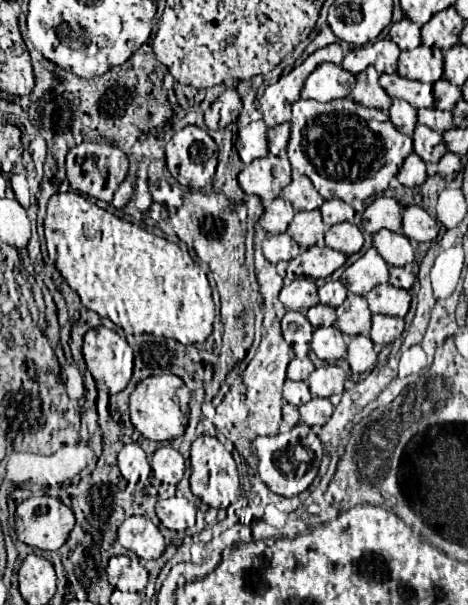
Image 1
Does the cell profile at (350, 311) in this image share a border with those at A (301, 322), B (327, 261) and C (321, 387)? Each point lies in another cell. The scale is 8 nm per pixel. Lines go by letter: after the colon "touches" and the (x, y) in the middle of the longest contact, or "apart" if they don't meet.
A: apart
B: apart
C: apart

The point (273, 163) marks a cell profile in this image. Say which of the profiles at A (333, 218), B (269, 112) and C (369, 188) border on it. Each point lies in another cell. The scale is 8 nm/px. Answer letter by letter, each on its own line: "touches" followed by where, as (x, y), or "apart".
A: apart
B: apart
C: touches (290, 166)

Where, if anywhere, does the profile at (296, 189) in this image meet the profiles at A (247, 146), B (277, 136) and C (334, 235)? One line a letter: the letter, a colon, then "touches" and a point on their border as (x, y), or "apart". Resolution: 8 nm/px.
A: apart
B: apart
C: apart

